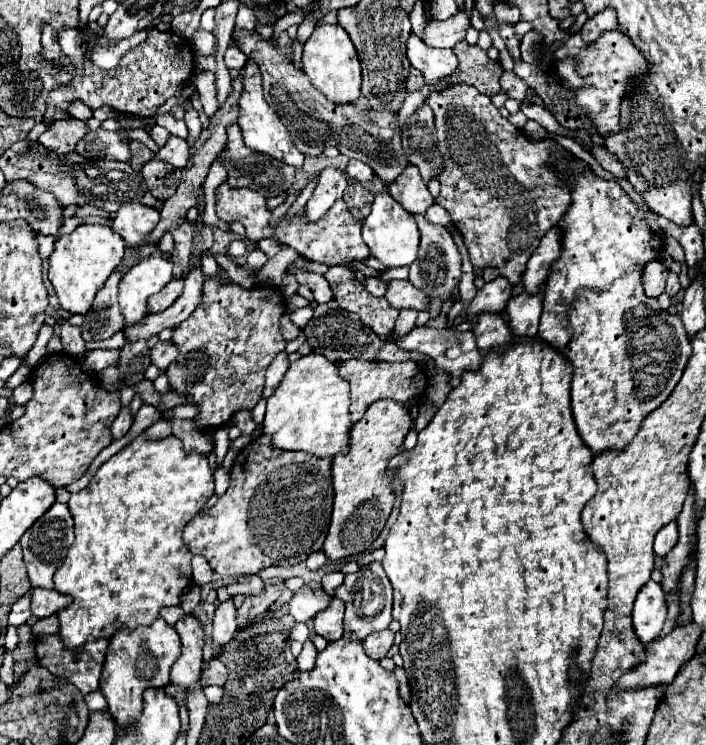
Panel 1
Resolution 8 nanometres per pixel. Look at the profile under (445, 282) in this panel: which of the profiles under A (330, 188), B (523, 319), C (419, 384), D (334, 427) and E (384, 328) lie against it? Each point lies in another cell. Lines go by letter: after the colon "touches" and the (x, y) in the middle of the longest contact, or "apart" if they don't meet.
A: apart
B: apart
C: apart
D: apart
E: apart

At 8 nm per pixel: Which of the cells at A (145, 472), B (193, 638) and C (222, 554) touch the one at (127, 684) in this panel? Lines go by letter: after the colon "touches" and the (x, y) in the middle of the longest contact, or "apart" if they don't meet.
A: touches (143, 625)
B: touches (179, 656)
C: apart

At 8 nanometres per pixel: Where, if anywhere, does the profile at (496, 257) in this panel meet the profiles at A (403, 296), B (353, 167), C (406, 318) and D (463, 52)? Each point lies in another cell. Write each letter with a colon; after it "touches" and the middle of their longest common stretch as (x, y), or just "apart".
A: apart
B: apart
C: apart
D: touches (484, 93)

